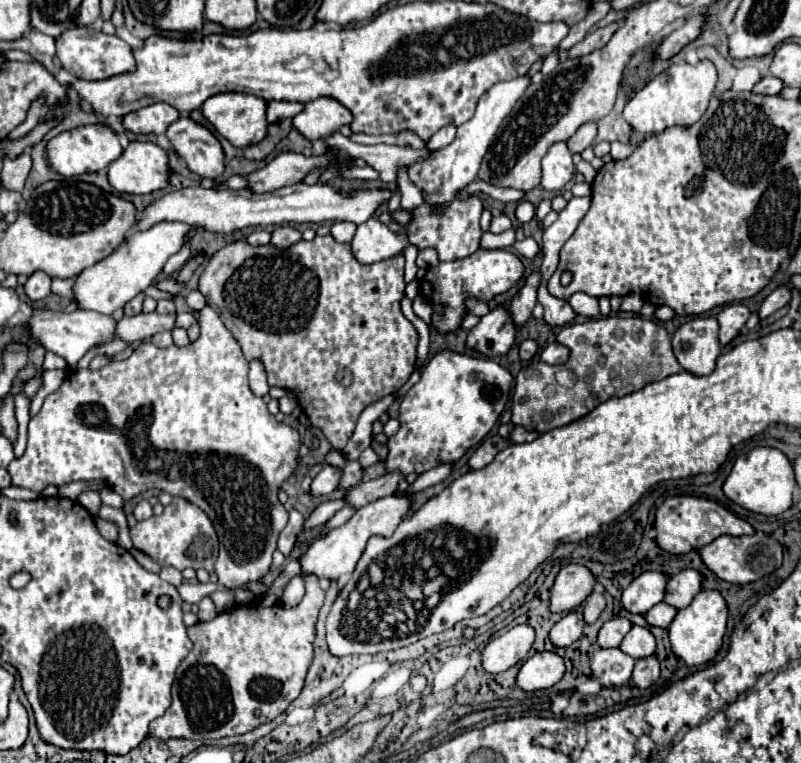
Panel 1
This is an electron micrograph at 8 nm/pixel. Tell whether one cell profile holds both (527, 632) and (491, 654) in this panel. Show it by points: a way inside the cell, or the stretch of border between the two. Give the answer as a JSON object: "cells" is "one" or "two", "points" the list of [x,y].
{"cells":"one","points":[[508,638]]}

